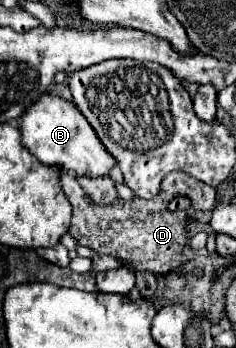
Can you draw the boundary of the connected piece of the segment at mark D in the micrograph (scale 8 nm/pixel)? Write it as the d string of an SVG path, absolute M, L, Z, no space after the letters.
M61 174L61 186L67 200L73 206L73 220L69 234L81 244L91 248L97 254L107 254L133 270L145 270L153 274L167 274L177 270L183 264L183 248L187 244L187 210L169 210L169 202L177 196L191 200L193 210L213 210L215 208L215 190L189 174L167 174L159 194L151 200L121 200L115 206L99 206L87 198L87 192L79 186L73 174Z

